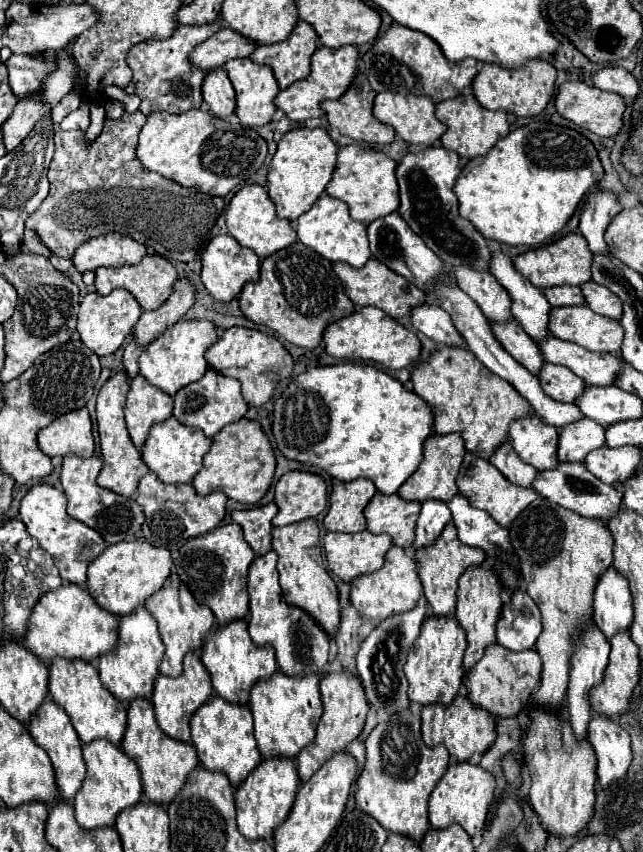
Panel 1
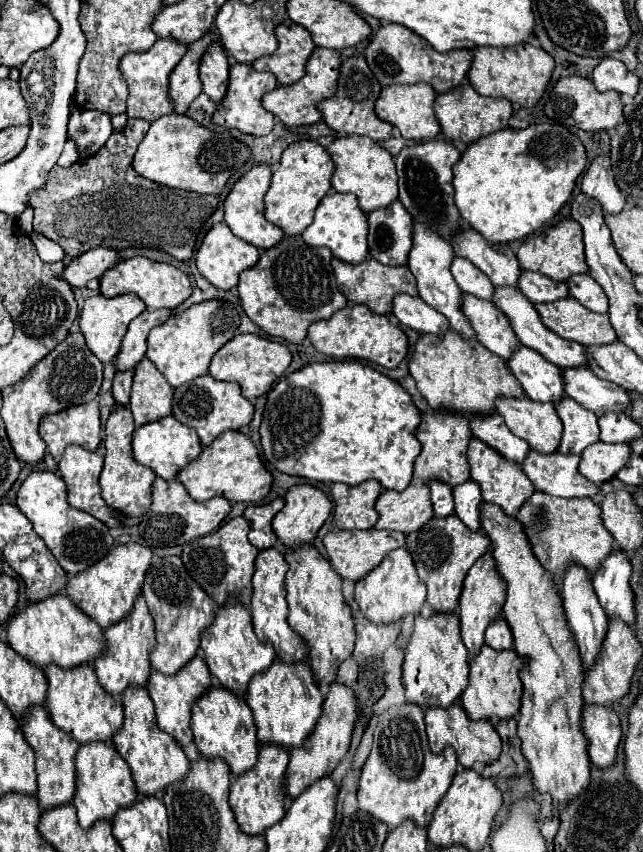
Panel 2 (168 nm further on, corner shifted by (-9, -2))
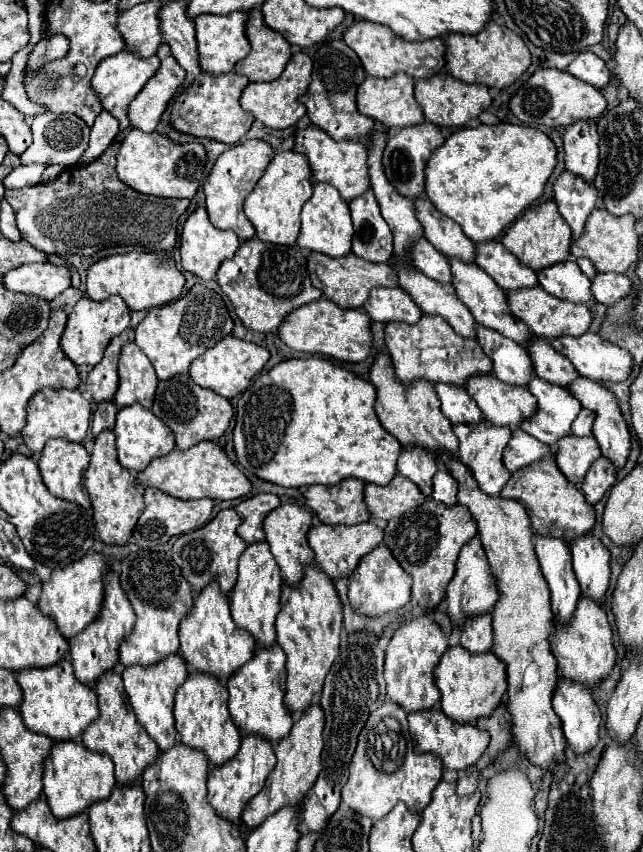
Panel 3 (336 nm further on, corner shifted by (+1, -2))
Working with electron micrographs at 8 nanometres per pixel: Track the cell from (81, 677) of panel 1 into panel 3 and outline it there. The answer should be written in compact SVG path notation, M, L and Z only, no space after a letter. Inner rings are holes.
M61 659L47 669L21 669L17 673L17 683L23 693L19 713L25 727L51 741L79 741L85 727L99 717L97 693L75 679L69 659Z

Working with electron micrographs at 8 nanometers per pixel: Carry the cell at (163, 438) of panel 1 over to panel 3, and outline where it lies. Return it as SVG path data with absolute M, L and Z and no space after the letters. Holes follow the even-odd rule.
M129 405L125 409L119 409L113 433L117 441L117 459L125 469L133 473L139 473L141 469L145 469L151 459L163 457L175 449L175 437L171 429L159 417L155 417L149 409L141 405Z

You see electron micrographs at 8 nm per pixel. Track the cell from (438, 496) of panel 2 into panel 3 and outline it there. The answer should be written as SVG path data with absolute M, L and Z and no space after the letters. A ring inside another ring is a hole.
M401 449L397 471L409 477L427 497L431 497L431 479L437 473L437 461L427 449Z

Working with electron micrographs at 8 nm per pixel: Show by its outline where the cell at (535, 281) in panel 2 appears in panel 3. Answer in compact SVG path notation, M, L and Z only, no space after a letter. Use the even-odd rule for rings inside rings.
M487 241L477 245L477 261L475 261L503 291L535 287L537 277L533 269L517 261L513 253L509 253L499 241Z

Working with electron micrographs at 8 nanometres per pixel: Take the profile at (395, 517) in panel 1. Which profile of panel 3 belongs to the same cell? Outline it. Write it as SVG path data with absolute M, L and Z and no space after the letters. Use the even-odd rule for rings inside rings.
M399 473L385 487L365 483L365 503L375 519L389 521L401 517L405 511L419 507L425 499L427 497L417 489L417 485L413 485L413 481Z

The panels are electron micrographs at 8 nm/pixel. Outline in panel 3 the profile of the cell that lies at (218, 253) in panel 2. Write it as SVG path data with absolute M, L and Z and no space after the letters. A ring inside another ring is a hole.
M197 207L185 221L183 225L183 233L181 233L181 247L179 247L179 253L181 256L181 265L185 271L201 277L203 281L209 281L215 277L219 265L223 259L229 259L233 257L233 253L237 251L239 247L239 239L233 231L221 231L221 229L215 229L211 225L211 221L207 219L207 211L205 207Z

